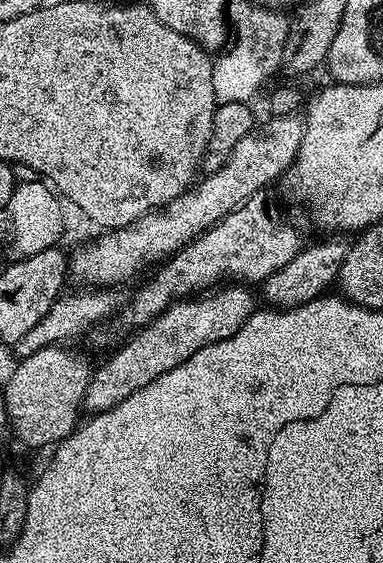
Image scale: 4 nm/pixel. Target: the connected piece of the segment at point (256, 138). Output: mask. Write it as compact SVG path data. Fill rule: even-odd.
M299 115L278 116L269 119L269 121L269 124L264 124L261 128L259 125L250 134L246 134L246 138L242 138L242 142L238 142L238 146L234 146L230 158L226 158L223 166L217 172L207 173L203 177L204 181L201 179L187 192L183 192L181 196L174 198L164 207L157 208L155 212L146 213L145 216L138 218L132 224L127 224L125 228L105 231L100 234L104 236L90 241L89 244L82 245L76 253L71 253L68 261L71 279L73 281L76 279L80 283L77 285L80 286L117 286L116 284L124 284L127 280L134 279L147 264L159 265L168 257L173 256L175 252L185 248L190 241L201 236L207 228L214 226L223 216L233 212L237 206L245 204L252 196L263 193L265 191L263 188L267 184L272 184L275 180L279 181L298 154L298 146L302 142L302 134L304 133L304 122Z

